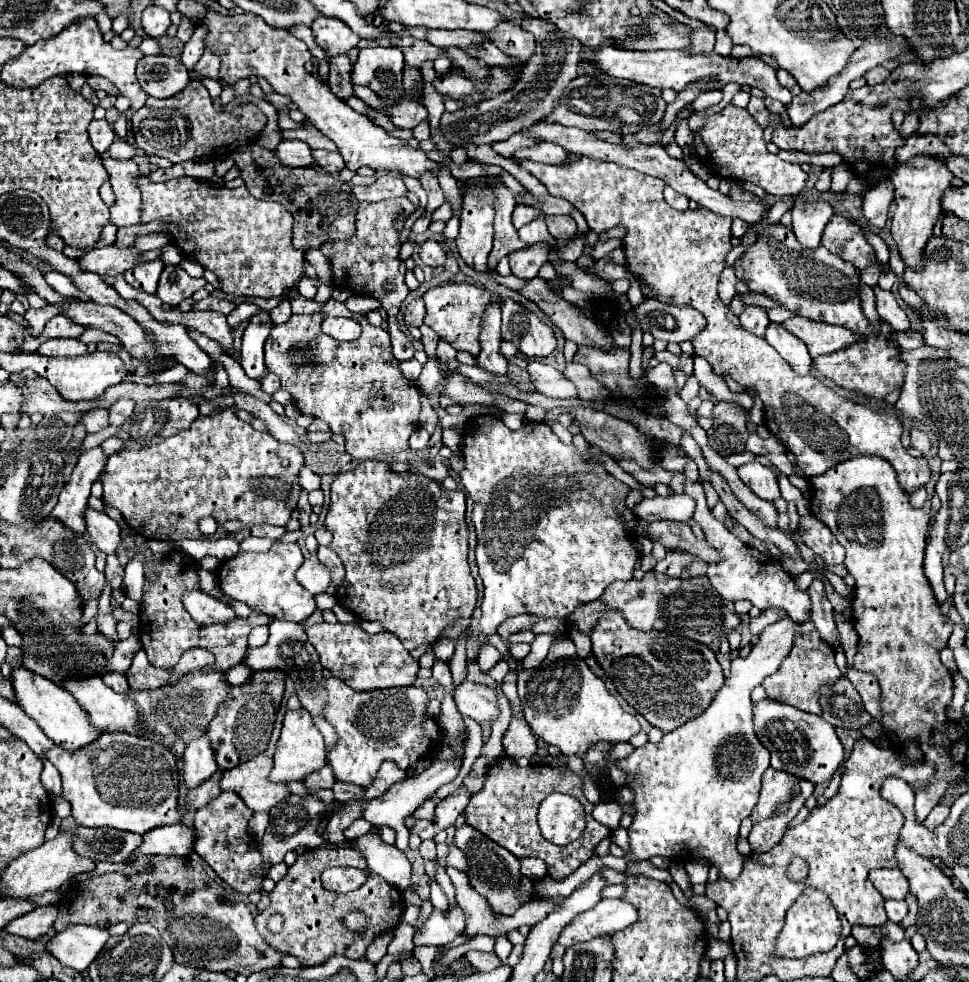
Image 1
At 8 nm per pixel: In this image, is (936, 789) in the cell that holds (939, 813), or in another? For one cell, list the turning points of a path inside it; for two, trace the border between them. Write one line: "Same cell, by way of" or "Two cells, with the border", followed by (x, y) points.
Two cells, with the border (924, 822), (926, 820), (926, 817), (930, 814), (930, 811), (936, 805), (938, 805), (938, 803), (941, 802)

